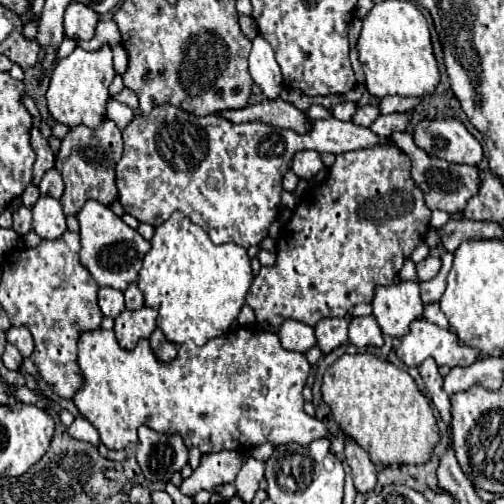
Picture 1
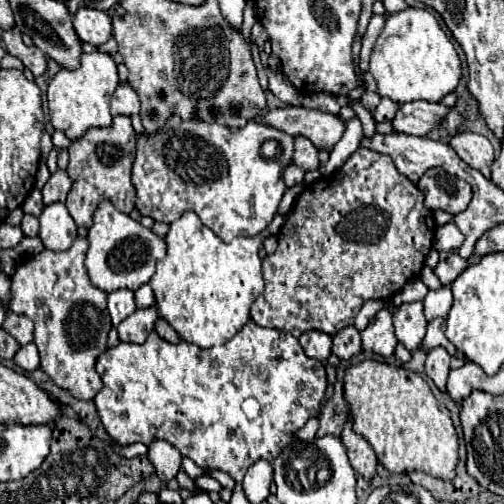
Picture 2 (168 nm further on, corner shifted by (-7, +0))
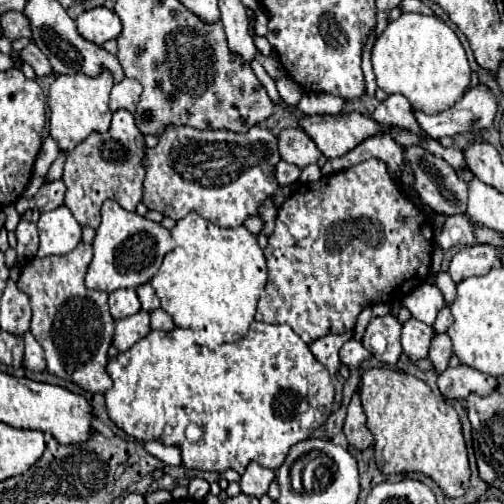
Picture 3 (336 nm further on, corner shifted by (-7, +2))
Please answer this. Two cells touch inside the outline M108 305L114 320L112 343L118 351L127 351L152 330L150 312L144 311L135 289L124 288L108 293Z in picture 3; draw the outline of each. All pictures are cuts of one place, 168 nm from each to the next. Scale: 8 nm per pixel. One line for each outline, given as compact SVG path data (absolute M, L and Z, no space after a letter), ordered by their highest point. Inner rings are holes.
M130 288L108 293L108 305L113 320L130 318L142 309L136 290Z
M142 308L130 318L114 320L114 337L112 343L118 351L127 351L139 339L146 337L151 331L150 312Z

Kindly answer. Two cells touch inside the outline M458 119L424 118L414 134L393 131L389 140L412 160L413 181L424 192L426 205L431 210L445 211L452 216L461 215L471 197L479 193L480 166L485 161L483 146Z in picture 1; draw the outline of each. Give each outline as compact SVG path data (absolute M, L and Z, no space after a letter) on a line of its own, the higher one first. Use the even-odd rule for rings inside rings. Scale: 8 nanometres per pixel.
M424 118L414 129L414 143L431 158L448 163L481 166L483 146L458 119Z
M406 130L393 131L389 140L412 160L413 181L424 192L424 199L429 209L458 216L464 212L469 199L479 193L482 184L479 166L448 163L439 158L431 158L414 143L413 135L407 133Z

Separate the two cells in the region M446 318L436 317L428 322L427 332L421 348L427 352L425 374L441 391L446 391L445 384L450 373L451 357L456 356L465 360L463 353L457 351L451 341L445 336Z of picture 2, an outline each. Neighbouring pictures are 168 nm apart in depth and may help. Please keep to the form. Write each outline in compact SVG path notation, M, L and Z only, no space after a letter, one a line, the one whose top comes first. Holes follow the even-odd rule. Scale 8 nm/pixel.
M436 317L433 321L428 322L427 332L425 338L423 339L421 348L425 350L425 352L428 352L431 351L431 349L435 349L435 347L441 346L444 347L444 349L452 356L465 360L463 353L457 351L451 341L447 339L447 336L445 336L445 330L446 318L444 317Z
M435 347L427 352L425 374L437 385L441 391L446 391L445 384L450 373L452 355L444 347Z

